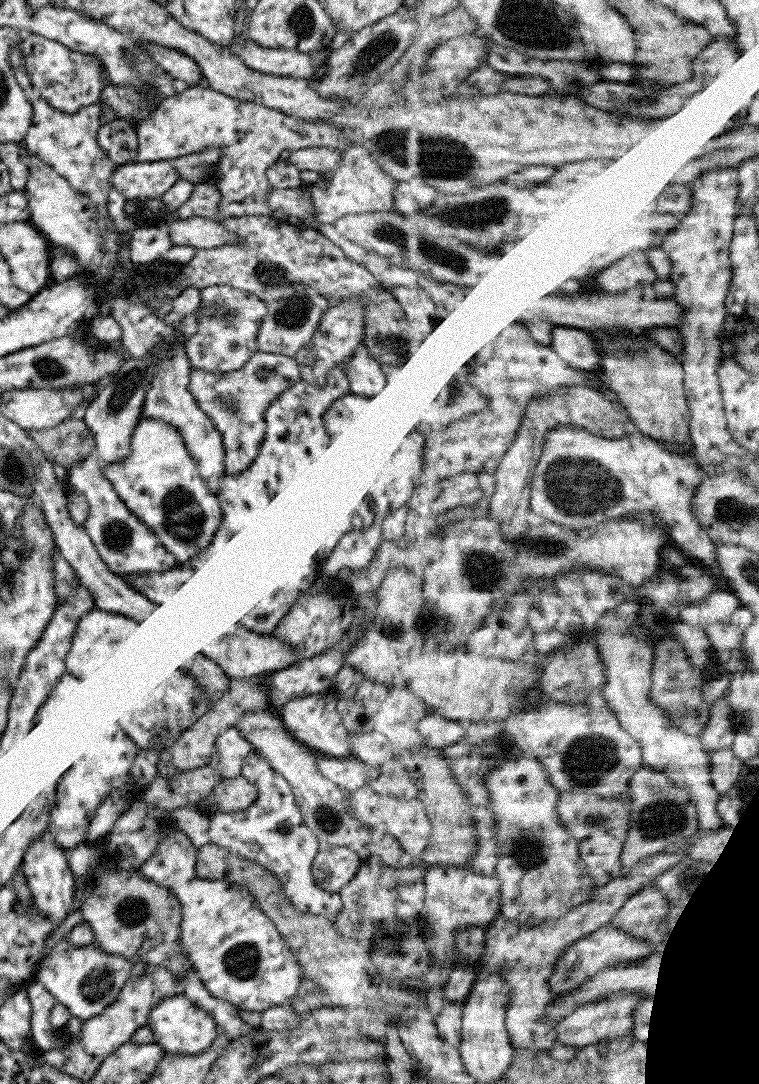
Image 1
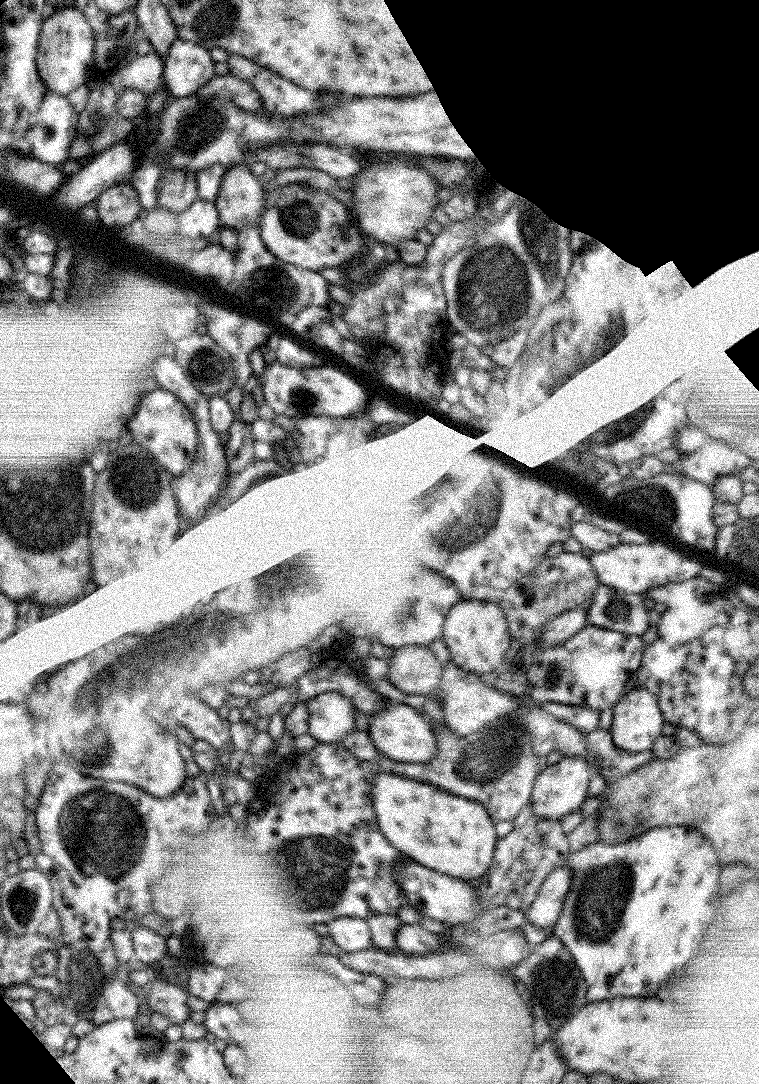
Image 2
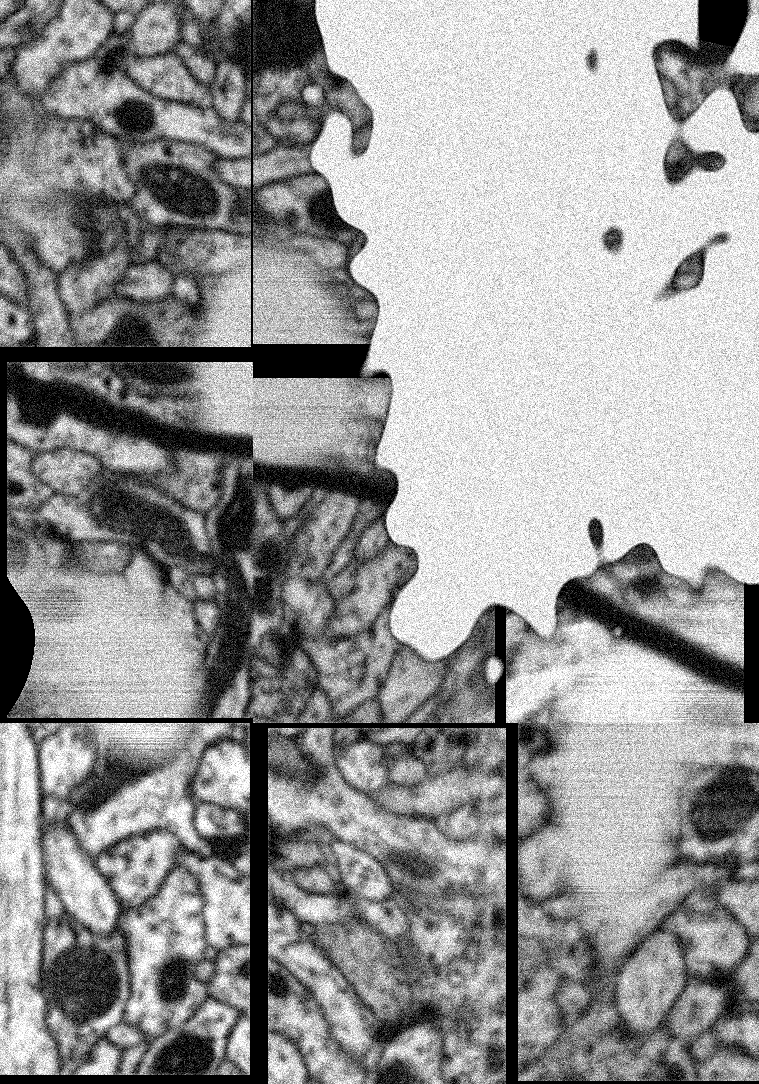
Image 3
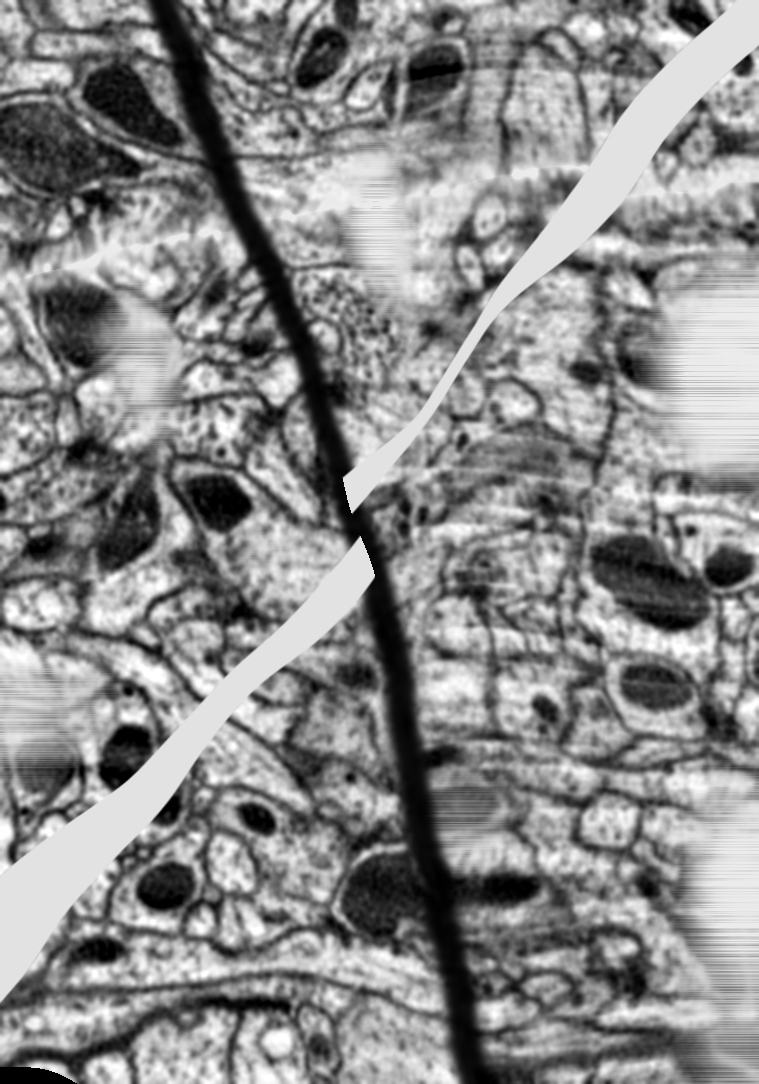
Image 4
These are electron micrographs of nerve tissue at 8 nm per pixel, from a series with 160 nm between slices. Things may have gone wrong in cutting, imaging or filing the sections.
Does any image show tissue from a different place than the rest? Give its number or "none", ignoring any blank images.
2

